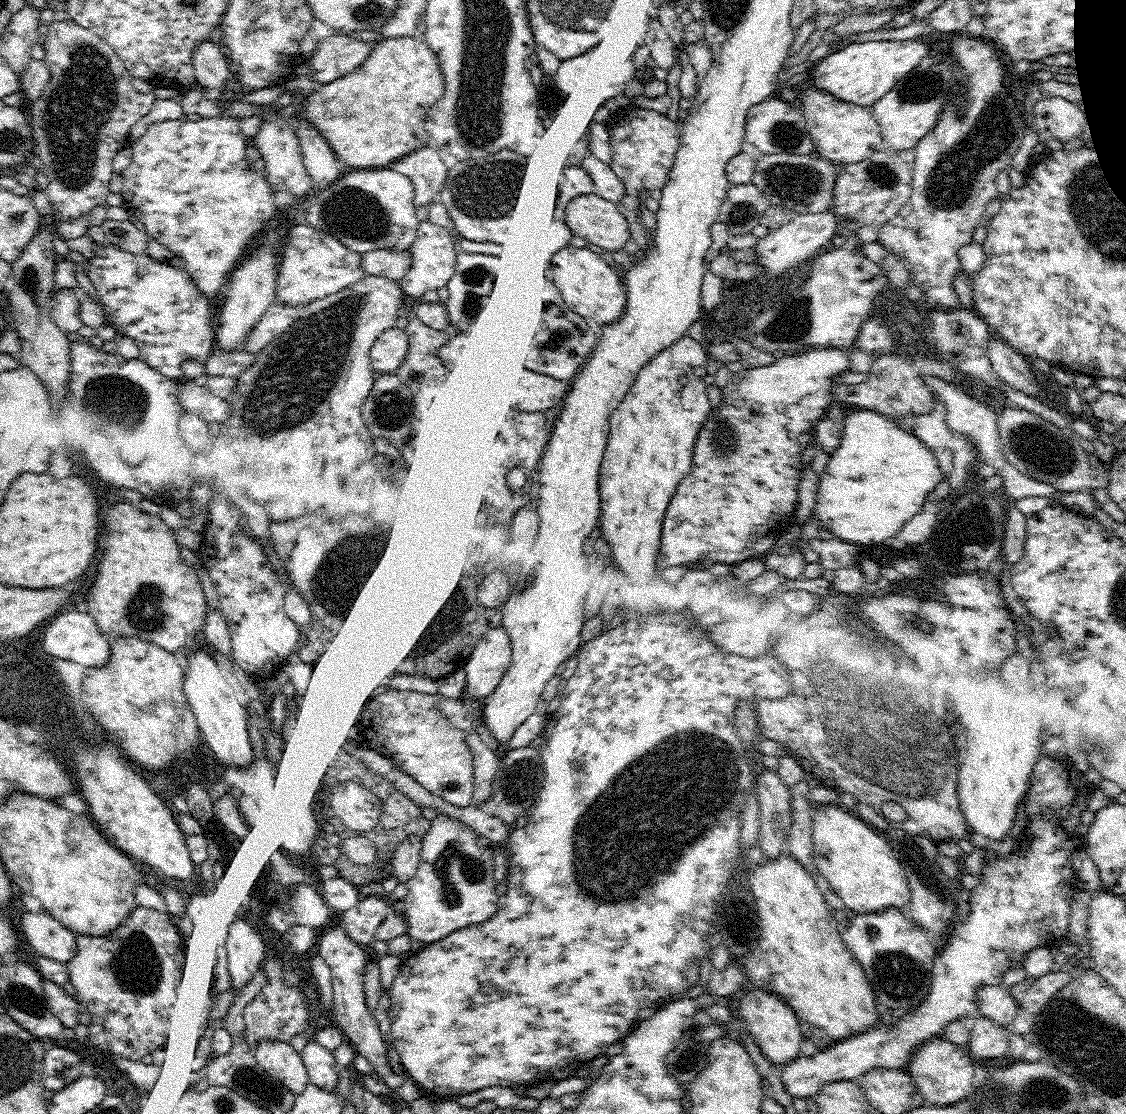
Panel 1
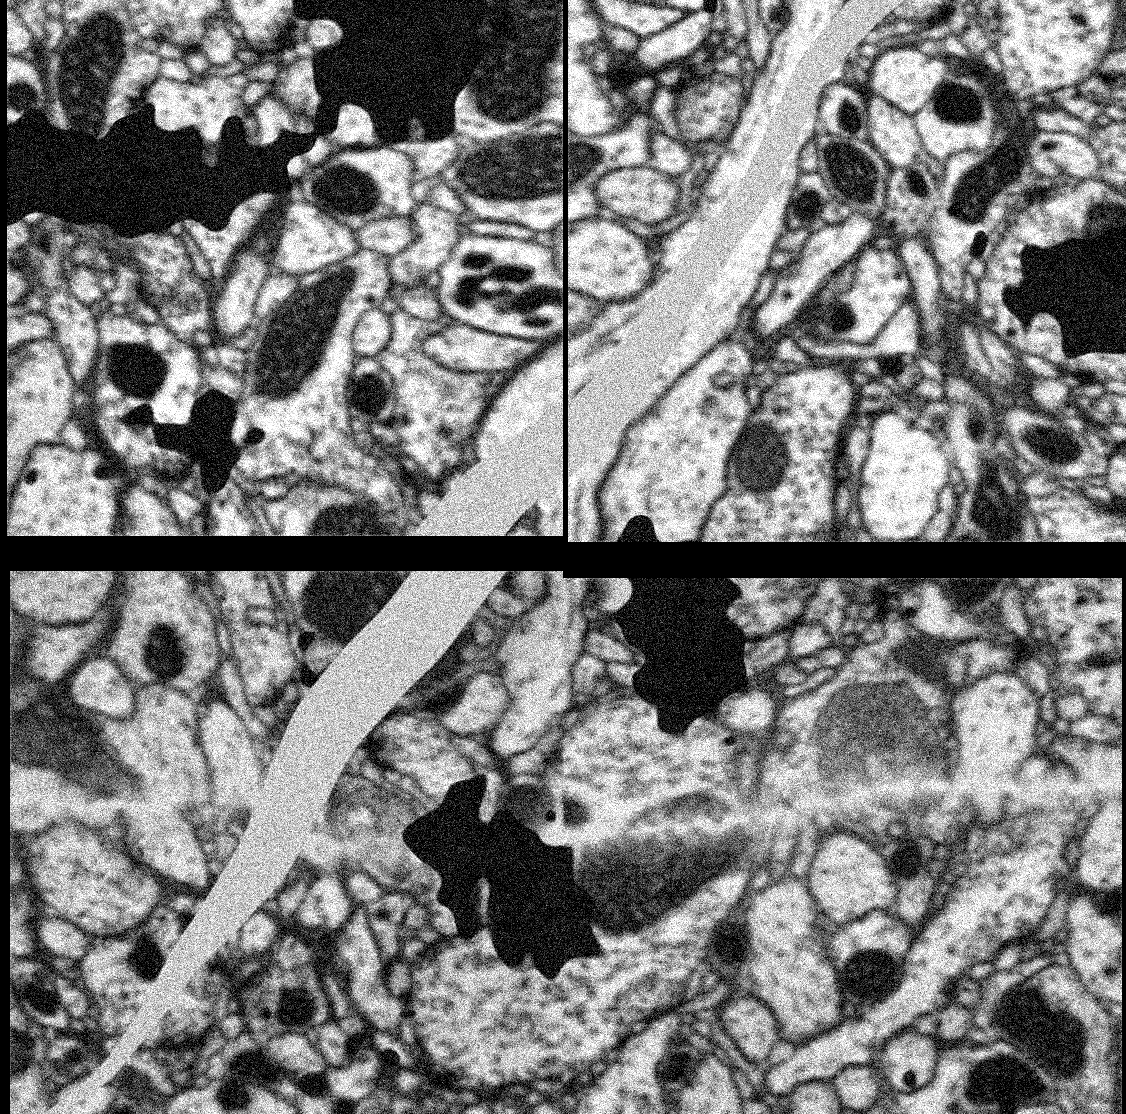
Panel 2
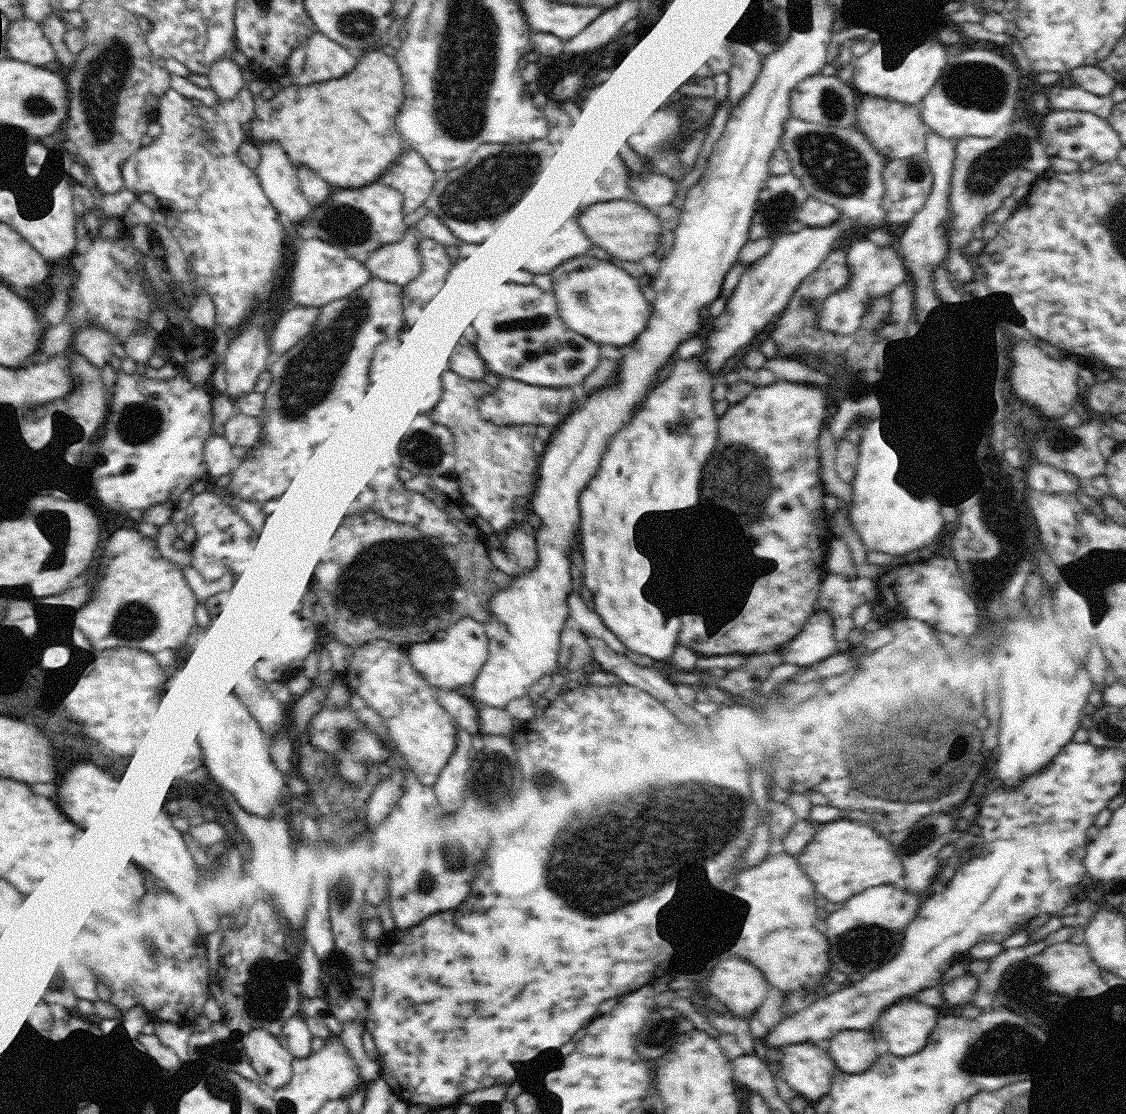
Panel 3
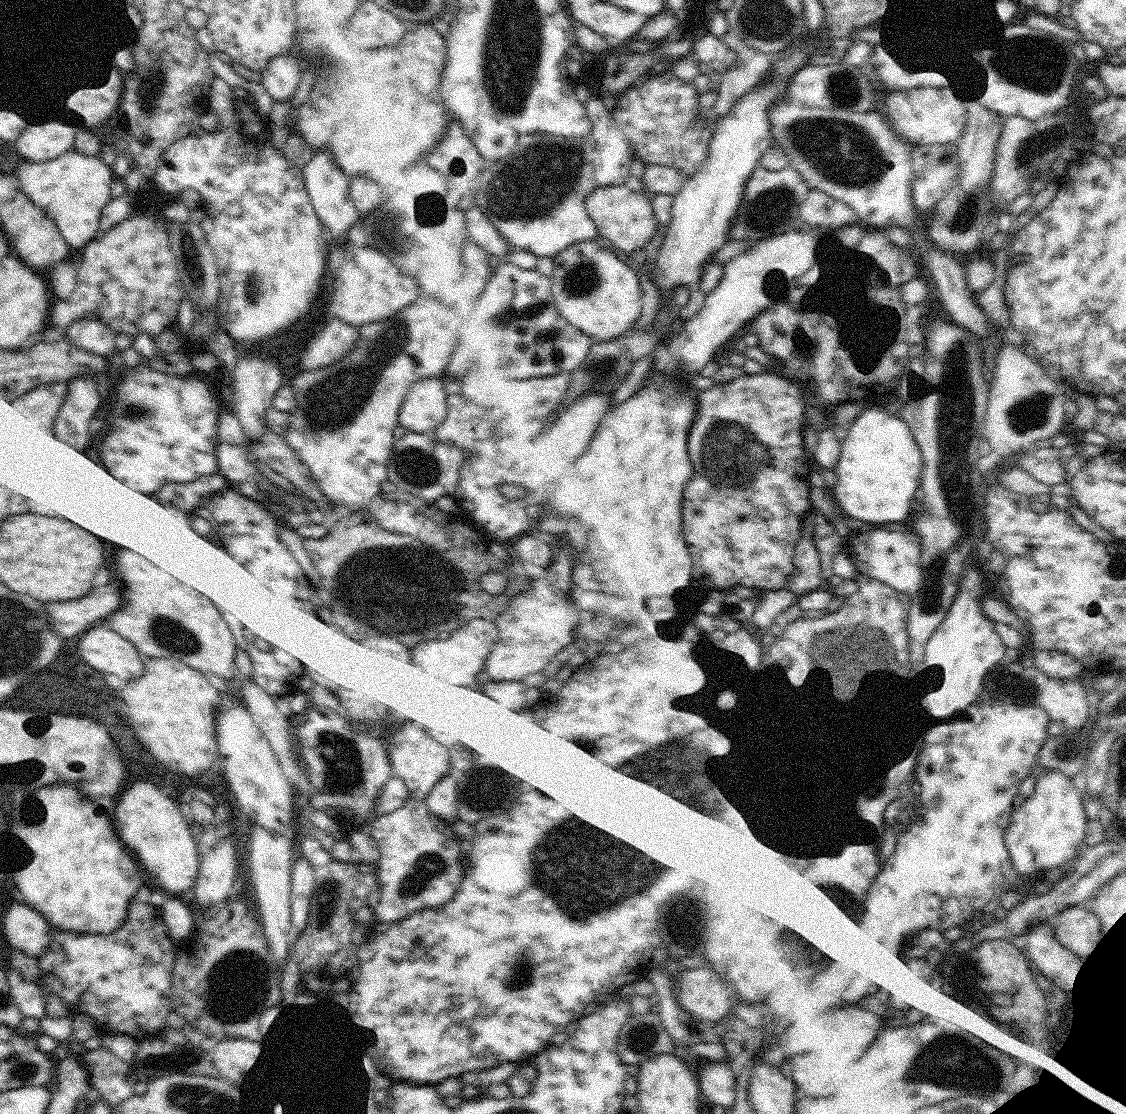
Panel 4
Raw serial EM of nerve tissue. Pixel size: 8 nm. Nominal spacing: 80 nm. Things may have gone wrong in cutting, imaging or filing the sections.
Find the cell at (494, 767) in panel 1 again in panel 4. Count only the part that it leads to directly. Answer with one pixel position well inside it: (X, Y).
(441, 801)

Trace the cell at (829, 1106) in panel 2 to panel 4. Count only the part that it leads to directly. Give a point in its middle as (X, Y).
(772, 1096)

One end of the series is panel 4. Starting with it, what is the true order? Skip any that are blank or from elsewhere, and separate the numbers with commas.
4, 3, 2, 1

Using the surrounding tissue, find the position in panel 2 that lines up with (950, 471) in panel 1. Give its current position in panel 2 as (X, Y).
(961, 467)

